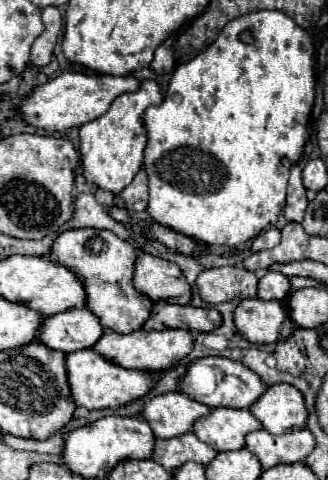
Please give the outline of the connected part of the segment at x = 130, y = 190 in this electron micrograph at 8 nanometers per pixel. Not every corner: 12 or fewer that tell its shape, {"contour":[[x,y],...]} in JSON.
{"contour":[[140,170],[120,192],[132,212],[148,208],[148,176]]}

